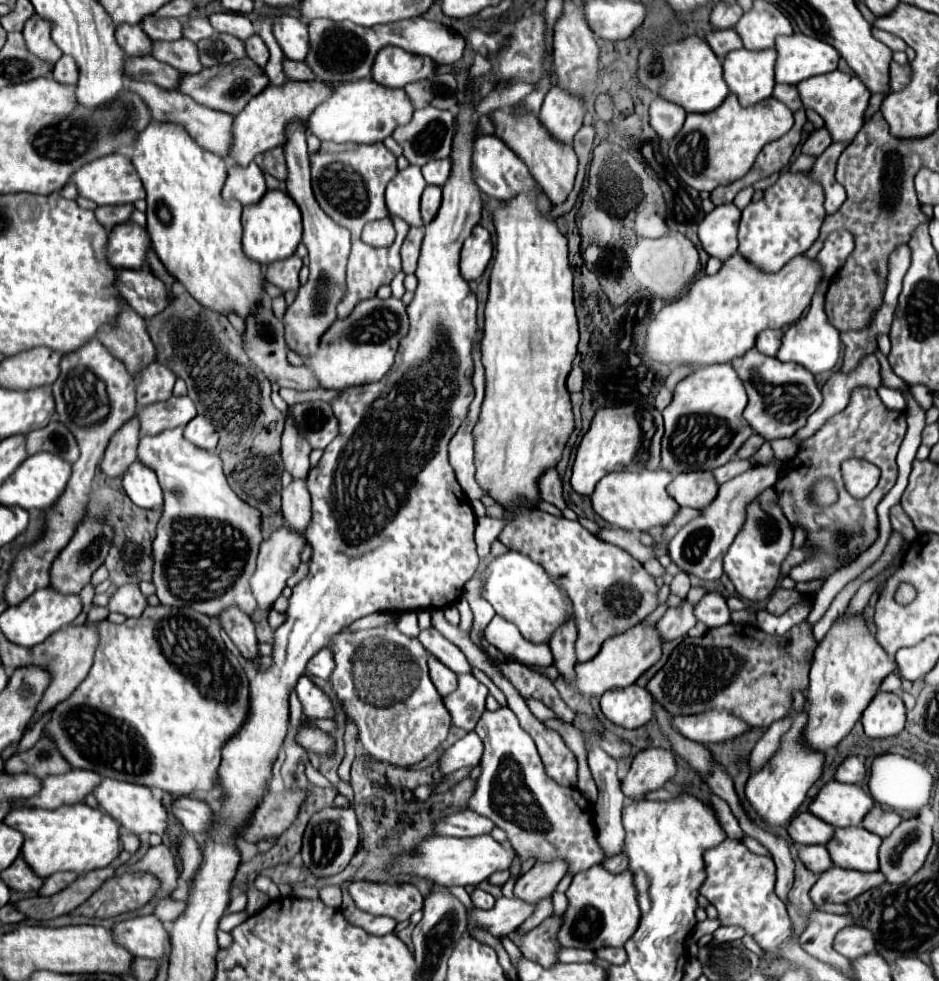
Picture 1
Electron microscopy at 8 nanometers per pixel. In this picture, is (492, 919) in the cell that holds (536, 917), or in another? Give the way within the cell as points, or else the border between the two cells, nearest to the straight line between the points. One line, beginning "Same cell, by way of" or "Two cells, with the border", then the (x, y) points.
Two cells, with the border (515, 932), (515, 930), (528, 917), (530, 917), (530, 915), (532, 915), (535, 906)

